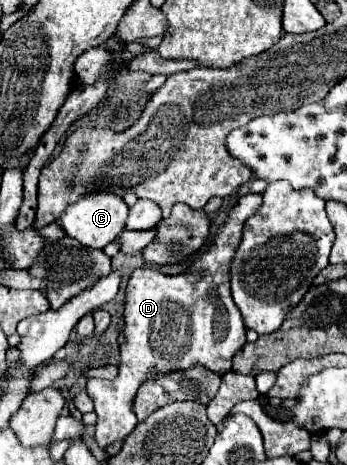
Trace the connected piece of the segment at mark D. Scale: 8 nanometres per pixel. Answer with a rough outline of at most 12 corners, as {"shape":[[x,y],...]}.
{"shape":[[261,195],[183,275],[135,269],[113,381],[89,379],[101,449],[151,371],[223,375],[245,345],[229,267]]}

